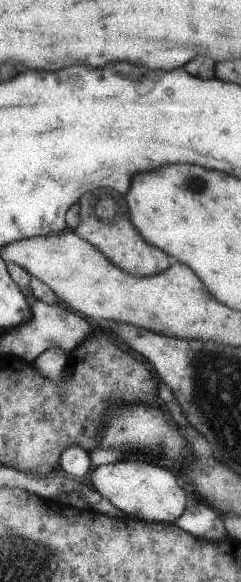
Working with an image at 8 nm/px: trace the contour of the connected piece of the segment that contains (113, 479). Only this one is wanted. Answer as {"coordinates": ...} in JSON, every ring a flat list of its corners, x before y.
{"coordinates":[[122,459,94,469,90,482,95,491,118,509,118,512,135,520,174,524,185,512,184,491,178,487,174,475,166,471,166,467,142,460]]}

